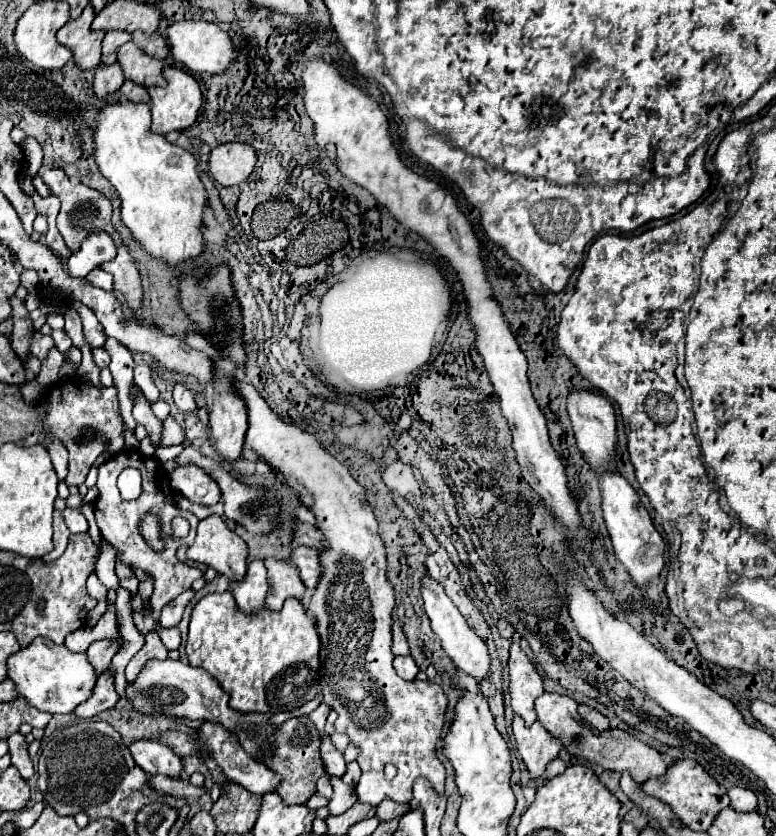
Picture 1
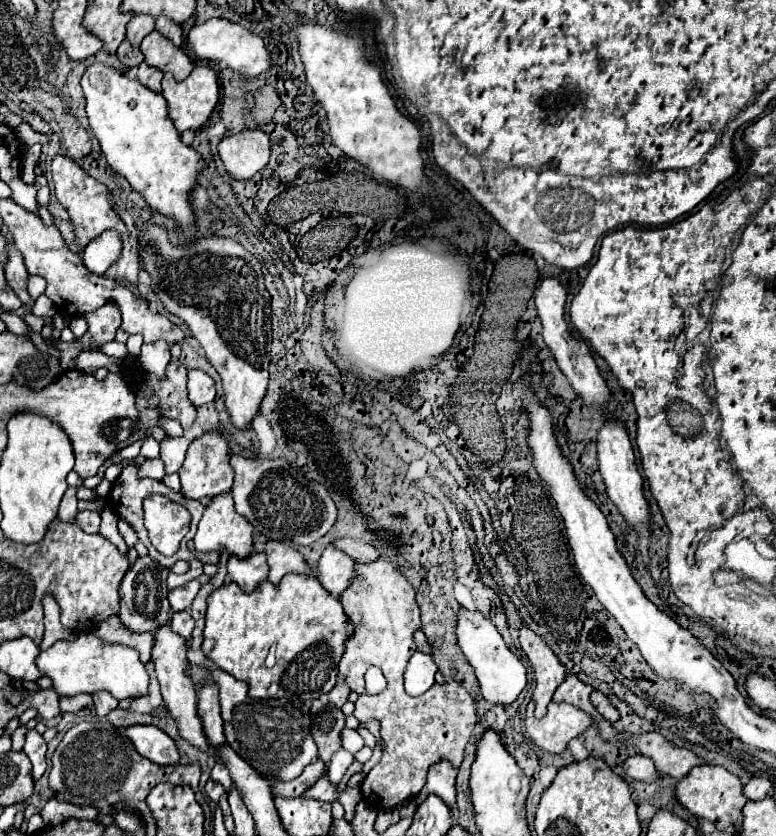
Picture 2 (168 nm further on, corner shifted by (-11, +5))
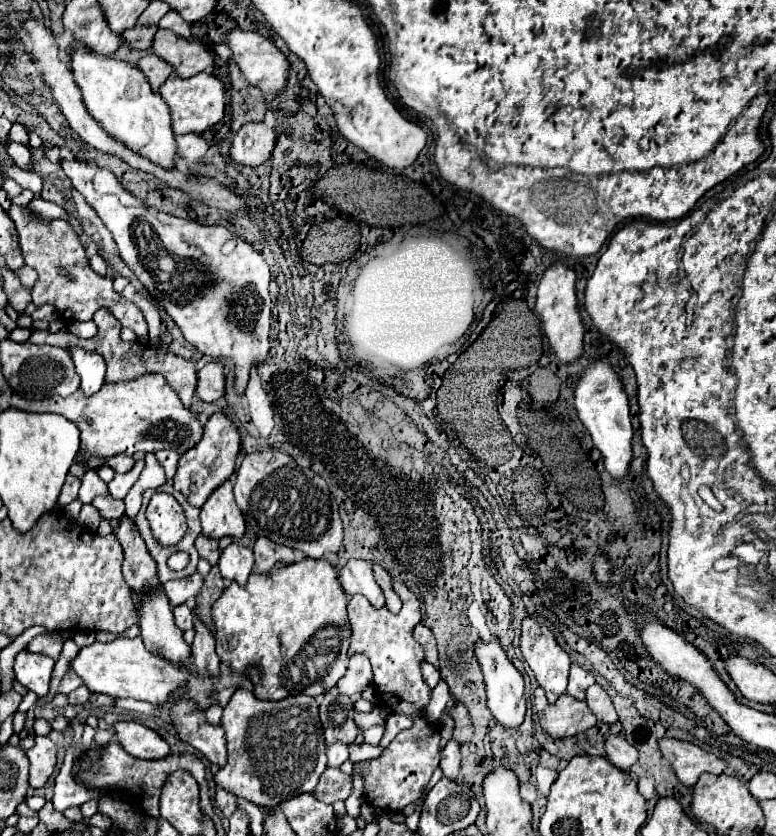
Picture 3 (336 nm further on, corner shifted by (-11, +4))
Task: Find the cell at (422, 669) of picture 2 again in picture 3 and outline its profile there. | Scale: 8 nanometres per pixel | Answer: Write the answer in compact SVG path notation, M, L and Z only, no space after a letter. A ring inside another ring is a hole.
M421 660L421 674L423 674L423 680L427 682L427 686L431 686L431 688L437 686L437 682L439 682L439 670L433 664Z

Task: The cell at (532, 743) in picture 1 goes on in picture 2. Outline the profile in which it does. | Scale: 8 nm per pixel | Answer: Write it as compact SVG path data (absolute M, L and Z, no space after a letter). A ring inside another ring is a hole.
M535 703L527 705L527 733L543 751L561 753L565 751L567 743L579 737L593 721L591 717L569 703L549 703L549 711L543 719L535 719L533 715Z

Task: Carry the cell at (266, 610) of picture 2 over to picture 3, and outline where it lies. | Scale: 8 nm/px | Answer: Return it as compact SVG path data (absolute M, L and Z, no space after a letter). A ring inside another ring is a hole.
M305 558L291 566L275 568L269 574L251 574L245 586L231 582L231 586L225 588L225 592L213 604L211 612L219 660L227 662L235 674L249 674L253 694L259 700L283 700L295 694L317 698L345 676L351 636L347 598L337 582L335 568L327 560Z

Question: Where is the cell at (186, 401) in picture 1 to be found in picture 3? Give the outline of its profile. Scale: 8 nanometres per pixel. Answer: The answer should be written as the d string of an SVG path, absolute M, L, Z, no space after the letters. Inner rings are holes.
M211 362L207 366L203 366L197 372L197 396L203 402L215 402L223 396L225 392L225 374L223 374L223 366L219 362Z

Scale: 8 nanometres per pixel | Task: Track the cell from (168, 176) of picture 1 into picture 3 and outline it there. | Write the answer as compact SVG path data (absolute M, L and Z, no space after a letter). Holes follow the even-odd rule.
M77 48L73 54L73 76L83 94L83 102L89 114L99 122L103 130L131 152L149 158L153 164L173 170L177 158L177 142L171 130L171 114L165 100L151 90L143 72L129 62L99 58L97 54Z

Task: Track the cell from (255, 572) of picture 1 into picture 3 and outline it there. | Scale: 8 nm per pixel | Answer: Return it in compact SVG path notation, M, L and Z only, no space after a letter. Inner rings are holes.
M233 542L231 546L227 546L219 558L221 576L237 582L239 586L247 584L247 578L249 578L253 566L255 566L253 550L241 546L239 542Z

